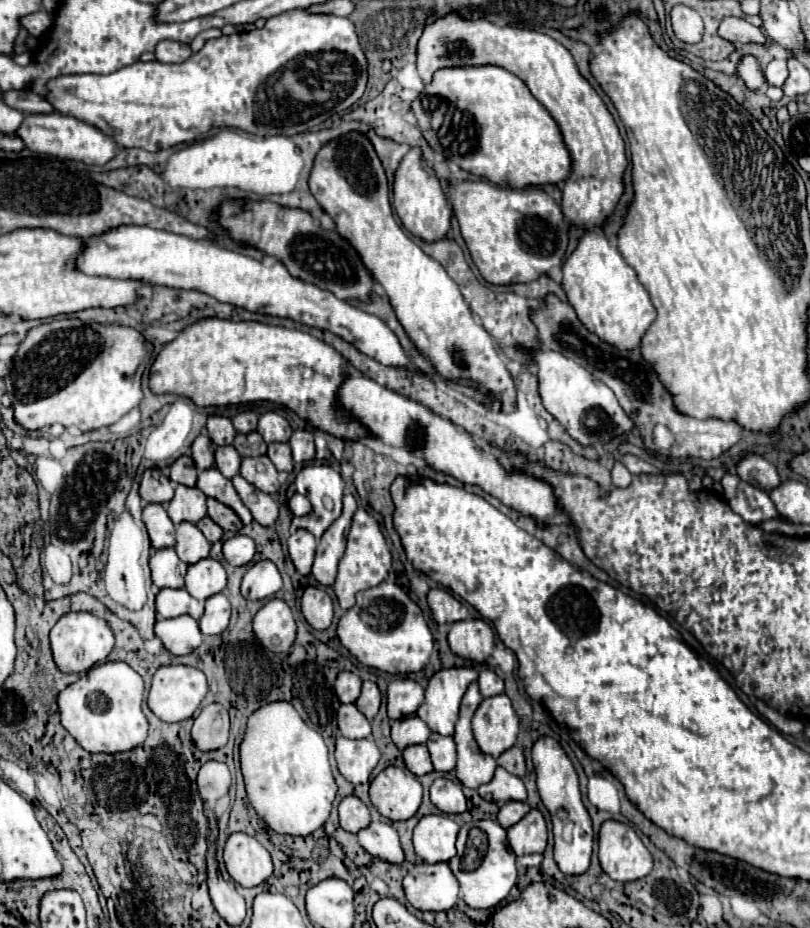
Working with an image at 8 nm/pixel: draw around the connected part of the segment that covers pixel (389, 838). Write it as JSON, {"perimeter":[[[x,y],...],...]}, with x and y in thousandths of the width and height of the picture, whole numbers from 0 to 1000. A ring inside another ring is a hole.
{"perimeter":[[[459,885],[454,891],[442,895],[444,911],[459,921],[479,930],[496,930],[499,917],[491,906],[491,898],[484,889],[472,885]]]}

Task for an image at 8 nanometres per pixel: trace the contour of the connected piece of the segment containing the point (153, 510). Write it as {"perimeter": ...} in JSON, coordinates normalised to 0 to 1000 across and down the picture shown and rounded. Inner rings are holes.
{"perimeter":[[[195,542],[180,544],[178,553],[175,553],[175,561],[183,570],[183,577],[185,577],[190,592],[205,592],[205,589],[217,587],[215,564],[210,561],[202,544],[195,544]]]}

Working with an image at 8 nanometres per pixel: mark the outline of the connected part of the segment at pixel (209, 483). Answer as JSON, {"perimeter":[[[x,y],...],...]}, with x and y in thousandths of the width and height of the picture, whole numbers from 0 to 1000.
{"perimeter":[[[259,503],[257,508],[249,508],[244,512],[244,520],[242,525],[247,529],[252,529],[254,536],[262,536],[262,538],[269,538],[272,542],[281,544],[296,559],[301,566],[306,566],[311,561],[311,555],[309,555],[309,548],[299,542],[299,538],[294,536],[289,523],[284,516],[279,516],[267,503]]]}

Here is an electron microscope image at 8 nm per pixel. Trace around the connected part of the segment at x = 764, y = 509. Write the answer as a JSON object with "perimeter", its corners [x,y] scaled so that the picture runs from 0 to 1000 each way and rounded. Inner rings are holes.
{"perimeter":[[[894,512],[891,525],[904,551],[909,551],[921,564],[936,566],[948,559],[965,559],[948,531],[916,518],[911,512]]]}

